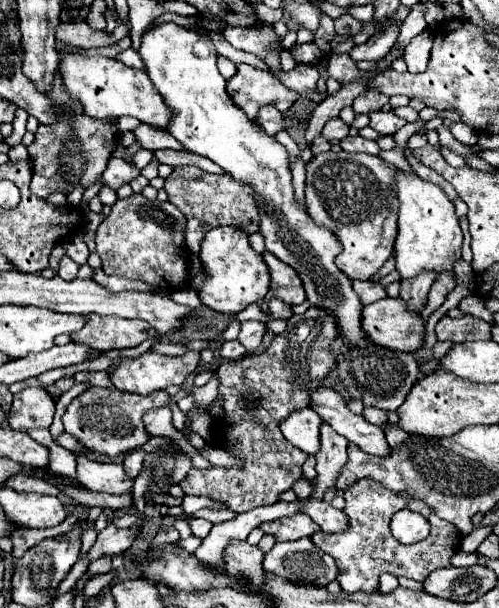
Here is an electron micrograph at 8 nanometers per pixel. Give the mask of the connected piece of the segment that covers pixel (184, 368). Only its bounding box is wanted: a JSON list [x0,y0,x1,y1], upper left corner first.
[109,351,201,397]

